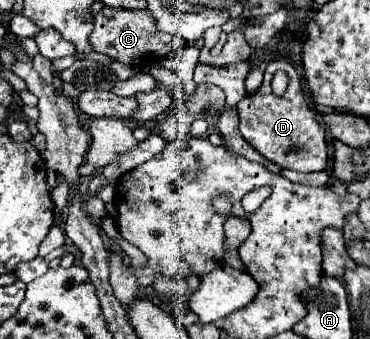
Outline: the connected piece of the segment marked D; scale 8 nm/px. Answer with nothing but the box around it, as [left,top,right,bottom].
[238,59,328,173]

